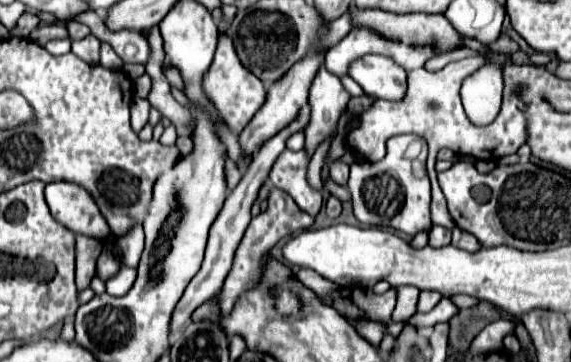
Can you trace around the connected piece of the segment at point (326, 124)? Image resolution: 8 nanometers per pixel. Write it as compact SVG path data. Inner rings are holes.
M322 67L312 81L310 87L310 105L312 105L312 115L310 123L304 131L306 143L304 151L308 151L308 157L314 155L320 143L324 143L336 129L336 123L344 109L348 107L350 95L344 91L344 85L340 79Z

